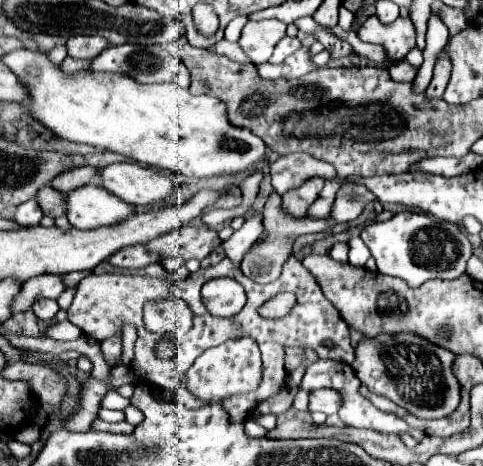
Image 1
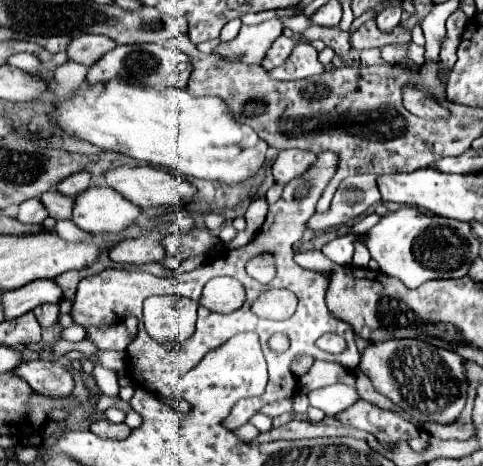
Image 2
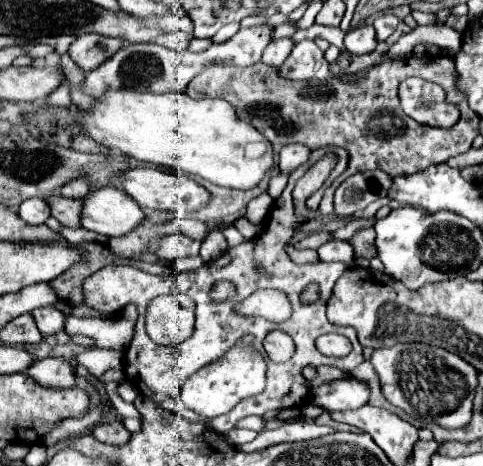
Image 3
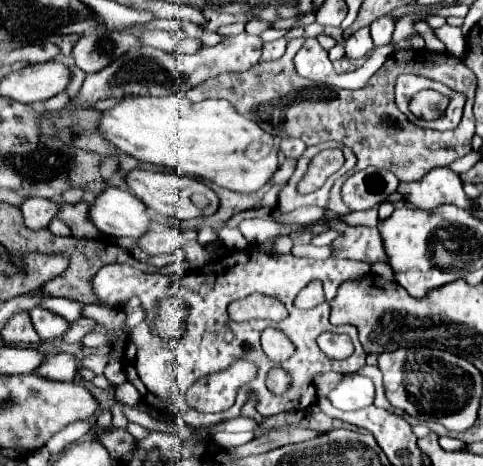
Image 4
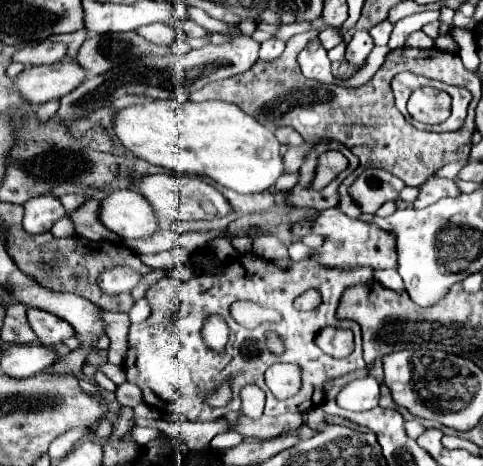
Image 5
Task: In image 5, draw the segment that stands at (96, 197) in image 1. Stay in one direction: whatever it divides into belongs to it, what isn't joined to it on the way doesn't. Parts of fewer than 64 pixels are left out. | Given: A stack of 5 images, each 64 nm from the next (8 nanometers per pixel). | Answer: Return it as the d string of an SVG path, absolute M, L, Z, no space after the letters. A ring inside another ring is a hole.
M114 190L100 202L100 222L124 240L144 238L158 230L152 206L136 190Z

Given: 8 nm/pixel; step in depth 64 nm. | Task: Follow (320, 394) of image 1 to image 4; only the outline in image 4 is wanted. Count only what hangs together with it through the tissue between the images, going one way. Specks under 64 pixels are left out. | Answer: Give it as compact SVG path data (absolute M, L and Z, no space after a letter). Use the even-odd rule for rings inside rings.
M360 374L344 376L336 388L326 396L334 408L360 410L374 402L374 384L370 378Z

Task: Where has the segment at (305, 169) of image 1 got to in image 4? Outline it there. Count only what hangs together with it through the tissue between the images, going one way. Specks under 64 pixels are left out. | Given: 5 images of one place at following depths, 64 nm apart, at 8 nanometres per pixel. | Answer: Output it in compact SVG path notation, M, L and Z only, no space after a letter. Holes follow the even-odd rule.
M282 138L280 142L280 150L284 158L290 158L290 160L298 160L302 156L302 148L306 148L306 144L296 138Z

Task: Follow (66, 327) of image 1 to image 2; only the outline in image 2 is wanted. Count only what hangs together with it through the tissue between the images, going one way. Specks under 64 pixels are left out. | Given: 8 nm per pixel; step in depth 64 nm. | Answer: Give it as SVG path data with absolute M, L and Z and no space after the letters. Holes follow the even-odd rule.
M68 326L68 328L62 328L60 336L62 336L64 340L78 342L78 340L84 340L84 338L86 338L86 332L84 332L84 328L80 328L80 326Z

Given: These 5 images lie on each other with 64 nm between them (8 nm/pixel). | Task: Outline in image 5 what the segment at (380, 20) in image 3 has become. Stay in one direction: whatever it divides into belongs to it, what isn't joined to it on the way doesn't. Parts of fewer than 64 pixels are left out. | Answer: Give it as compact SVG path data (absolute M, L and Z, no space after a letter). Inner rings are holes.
M384 20L384 22L376 24L374 28L370 28L370 36L372 36L374 44L376 44L376 46L386 46L388 40L390 40L392 28L394 28L394 26L390 24L390 20Z

